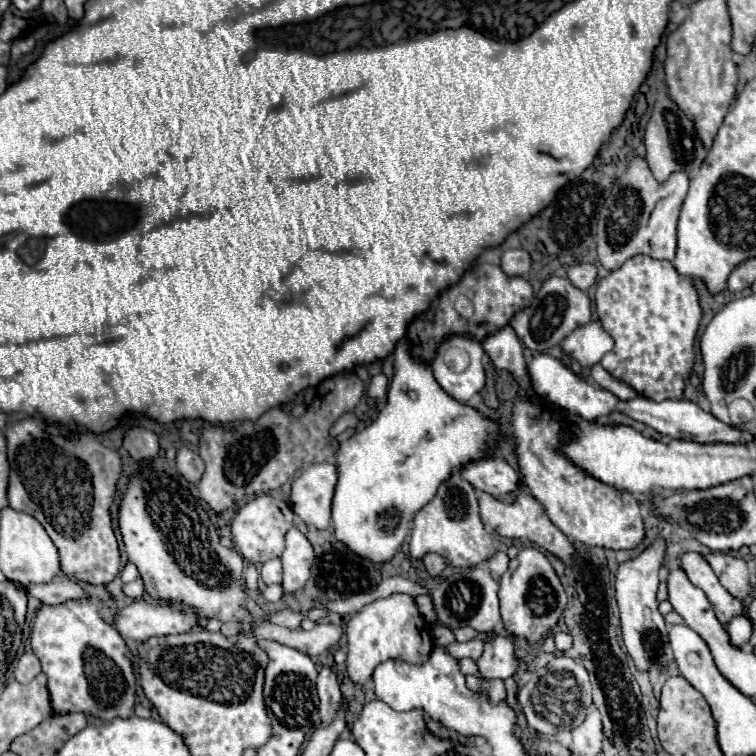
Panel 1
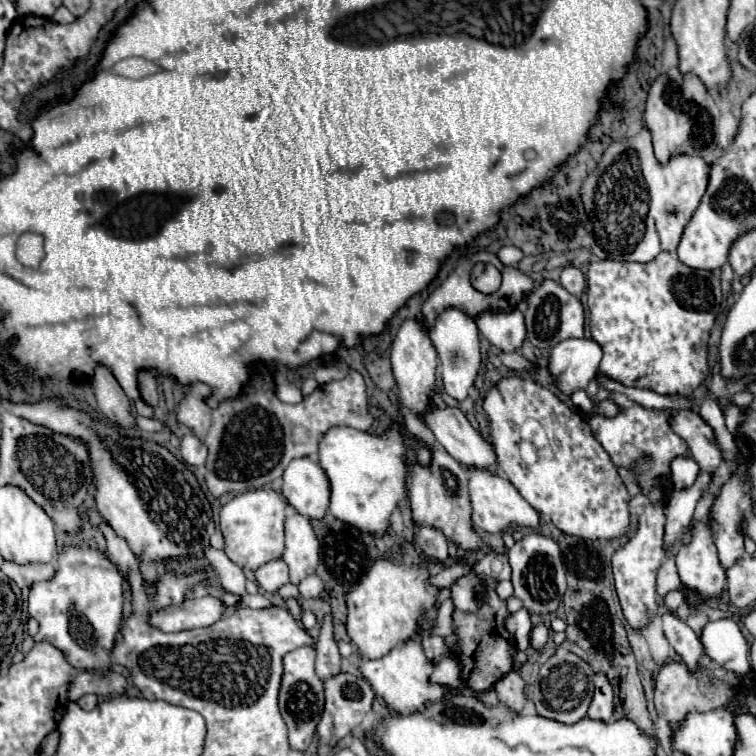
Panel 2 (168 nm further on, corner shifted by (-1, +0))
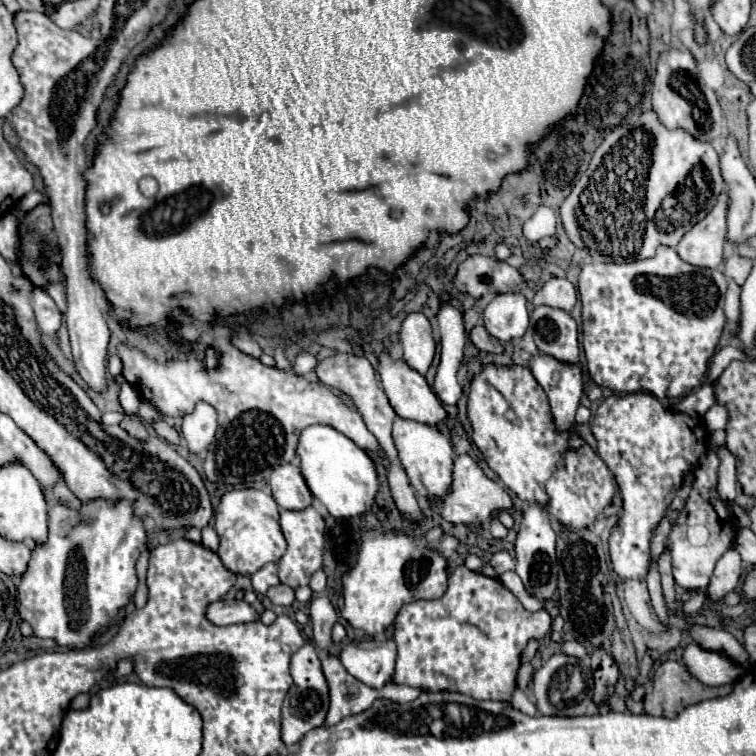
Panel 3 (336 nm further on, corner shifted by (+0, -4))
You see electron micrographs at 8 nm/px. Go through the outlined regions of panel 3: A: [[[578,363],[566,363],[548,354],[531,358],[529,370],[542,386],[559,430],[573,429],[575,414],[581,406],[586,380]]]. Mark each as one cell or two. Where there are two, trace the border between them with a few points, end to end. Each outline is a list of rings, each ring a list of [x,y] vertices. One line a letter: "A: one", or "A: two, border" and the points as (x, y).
A: one

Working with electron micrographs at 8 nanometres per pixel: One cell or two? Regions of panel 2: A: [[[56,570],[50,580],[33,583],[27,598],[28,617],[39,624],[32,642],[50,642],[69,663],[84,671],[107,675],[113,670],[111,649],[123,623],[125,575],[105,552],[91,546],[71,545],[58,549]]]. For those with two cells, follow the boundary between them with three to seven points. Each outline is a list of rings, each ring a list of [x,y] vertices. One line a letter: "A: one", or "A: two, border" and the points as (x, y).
A: one

